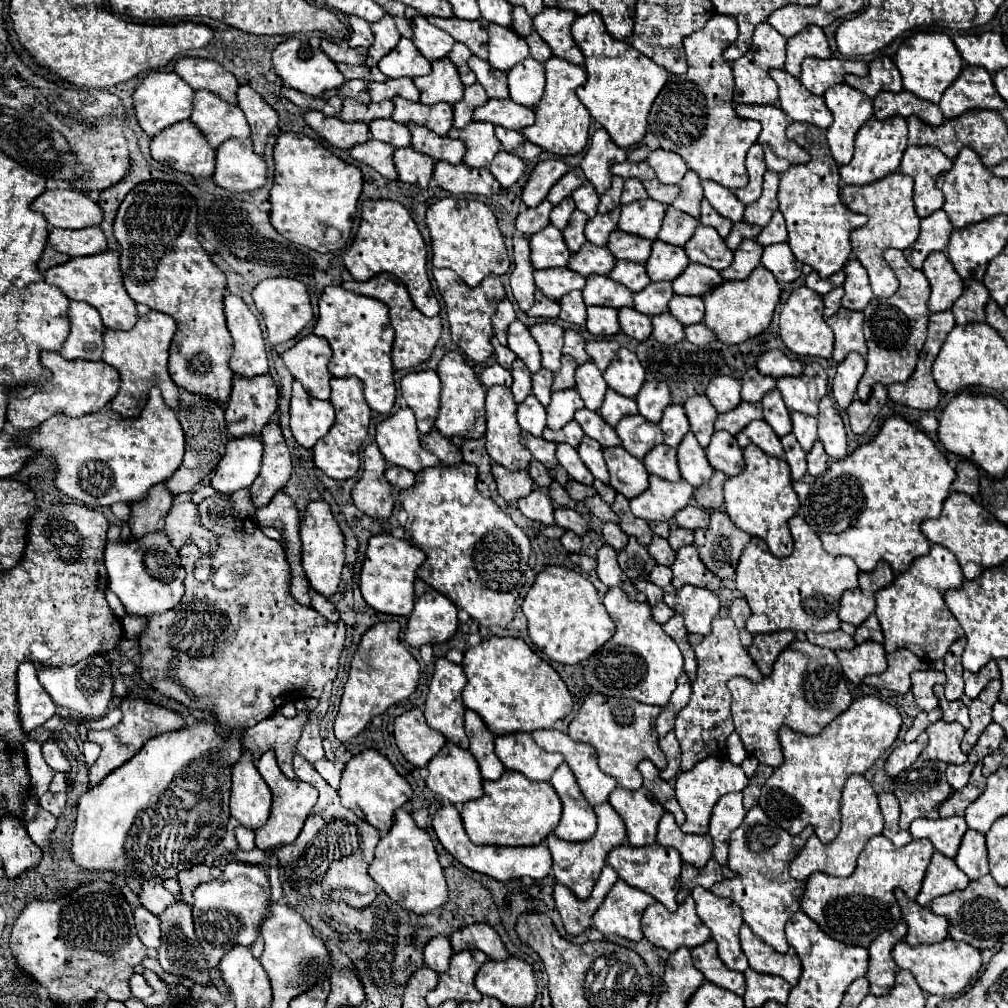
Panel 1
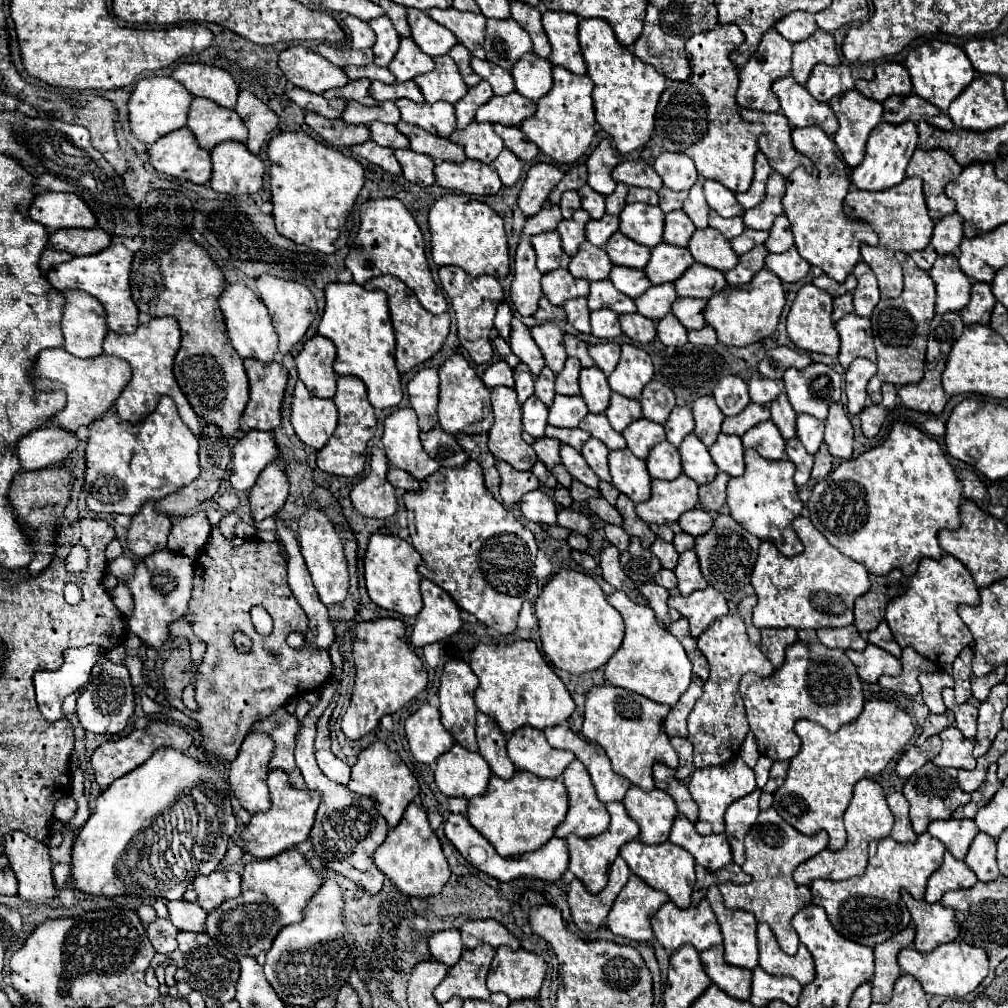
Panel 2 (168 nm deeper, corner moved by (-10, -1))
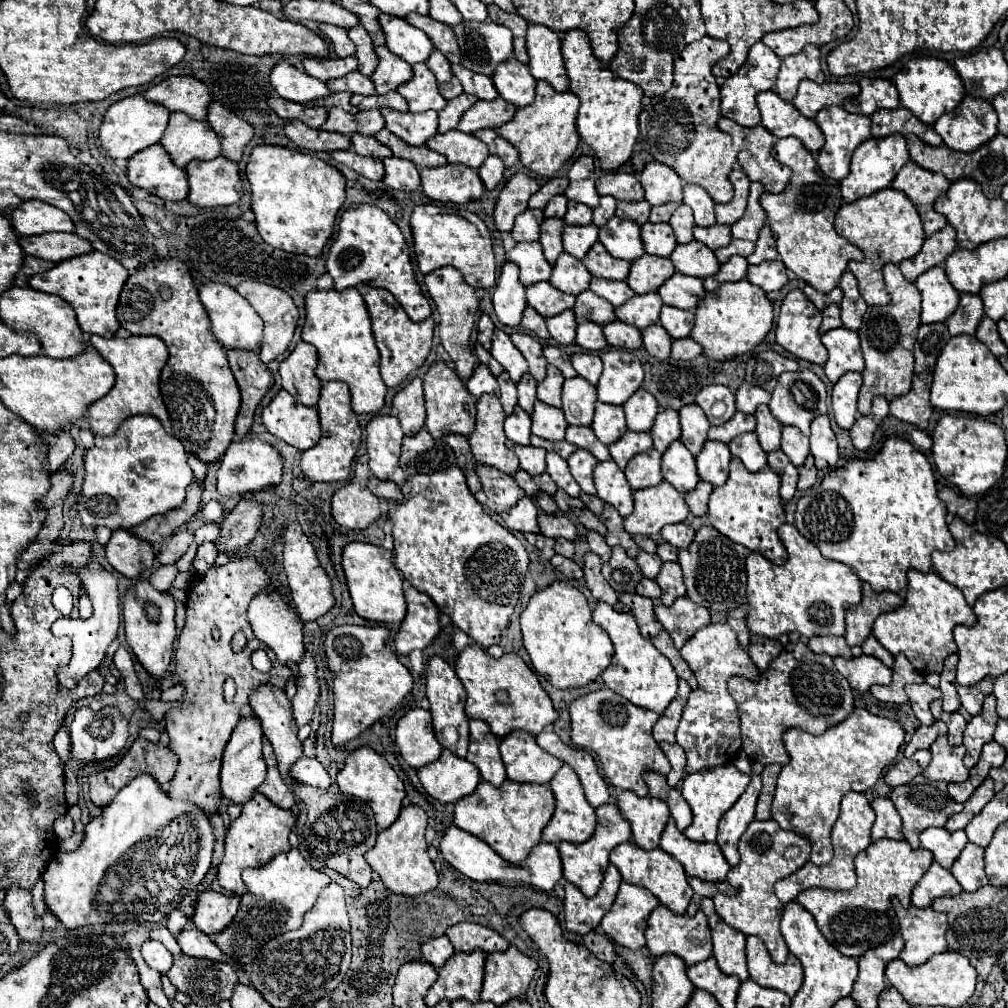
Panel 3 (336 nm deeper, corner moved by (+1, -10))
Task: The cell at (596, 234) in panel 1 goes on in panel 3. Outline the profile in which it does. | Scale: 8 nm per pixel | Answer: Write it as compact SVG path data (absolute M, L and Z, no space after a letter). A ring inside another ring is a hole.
M595 224L565 226L563 230L563 248L567 254L575 258L583 258L597 240L599 240L599 228Z

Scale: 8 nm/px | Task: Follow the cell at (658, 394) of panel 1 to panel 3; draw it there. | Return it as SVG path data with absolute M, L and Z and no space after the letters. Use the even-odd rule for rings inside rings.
M639 388L625 404L625 418L627 418L627 428L633 432L649 432L655 416L659 412L659 404L653 398L653 394L649 394L647 390Z

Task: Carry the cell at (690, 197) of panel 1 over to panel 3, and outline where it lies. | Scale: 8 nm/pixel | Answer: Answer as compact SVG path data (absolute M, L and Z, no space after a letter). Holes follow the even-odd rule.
M679 204L679 208L675 210L675 214L669 220L677 242L691 242L693 240L693 210L689 210L687 204Z

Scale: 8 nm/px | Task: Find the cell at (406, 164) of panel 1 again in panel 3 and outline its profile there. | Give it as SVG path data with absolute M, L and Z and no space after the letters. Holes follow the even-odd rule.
M385 158L385 178L383 182L395 190L405 190L405 192L413 192L419 188L419 170L413 162L405 160L405 158Z

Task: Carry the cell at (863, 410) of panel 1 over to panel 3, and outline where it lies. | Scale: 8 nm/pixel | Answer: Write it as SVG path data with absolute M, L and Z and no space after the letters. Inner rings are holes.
M859 416L855 420L855 424L851 426L851 440L853 440L853 446L857 450L867 450L871 446L871 440L873 440L873 432L875 432L877 424L873 420L873 416Z

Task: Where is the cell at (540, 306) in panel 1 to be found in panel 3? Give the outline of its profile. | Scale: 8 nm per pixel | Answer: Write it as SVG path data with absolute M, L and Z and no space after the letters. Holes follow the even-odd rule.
M531 306L525 308L521 326L527 328L527 330L531 330L533 334L537 334L541 340L547 340L549 338L549 332L547 332L547 326L545 326L545 318L537 310L533 310Z

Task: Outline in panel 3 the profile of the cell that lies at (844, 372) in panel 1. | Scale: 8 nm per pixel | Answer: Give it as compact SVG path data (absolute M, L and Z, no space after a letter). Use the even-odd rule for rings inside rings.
M845 372L839 382L833 386L831 392L831 404L833 404L833 414L835 422L839 428L851 428L853 422L857 420L857 394L861 388L861 374L859 372Z

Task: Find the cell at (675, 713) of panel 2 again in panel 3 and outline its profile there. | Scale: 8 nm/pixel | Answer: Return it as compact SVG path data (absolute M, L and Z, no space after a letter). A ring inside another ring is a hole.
M685 680L679 682L679 692L675 700L667 706L667 710L661 714L661 718L653 726L653 738L657 742L669 742L669 744L675 742L675 728L679 724L679 718L689 694L691 694L691 686Z

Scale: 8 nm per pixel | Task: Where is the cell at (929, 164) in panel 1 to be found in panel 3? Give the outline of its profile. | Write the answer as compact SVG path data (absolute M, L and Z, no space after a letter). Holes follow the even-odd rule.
M907 162L901 168L901 172L895 176L891 186L897 190L903 190L911 198L911 202L915 204L915 208L921 216L927 236L935 234L937 230L941 230L947 224L945 216L933 210L935 198L941 196L951 186L951 182L943 174L929 172L921 166L917 166L915 162Z

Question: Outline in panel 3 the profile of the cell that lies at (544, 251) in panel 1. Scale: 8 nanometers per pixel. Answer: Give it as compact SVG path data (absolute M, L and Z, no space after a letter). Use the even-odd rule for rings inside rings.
M519 242L511 252L507 252L507 260L519 266L521 282L525 286L549 280L551 276L551 264L545 260L539 242Z

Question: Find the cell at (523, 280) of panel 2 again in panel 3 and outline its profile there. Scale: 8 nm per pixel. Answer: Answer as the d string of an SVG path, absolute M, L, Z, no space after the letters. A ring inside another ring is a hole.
M505 262L505 266L501 268L501 276L493 294L493 308L501 324L521 324L523 310L527 308L527 298L525 286L519 280L519 266L515 266L515 262Z

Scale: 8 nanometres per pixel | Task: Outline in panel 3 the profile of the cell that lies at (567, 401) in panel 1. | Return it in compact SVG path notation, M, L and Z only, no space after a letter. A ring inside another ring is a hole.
M537 400L531 420L533 420L531 432L535 436L541 436L545 440L563 440L565 438L565 430L569 424L567 424L561 408L545 406L545 402Z

